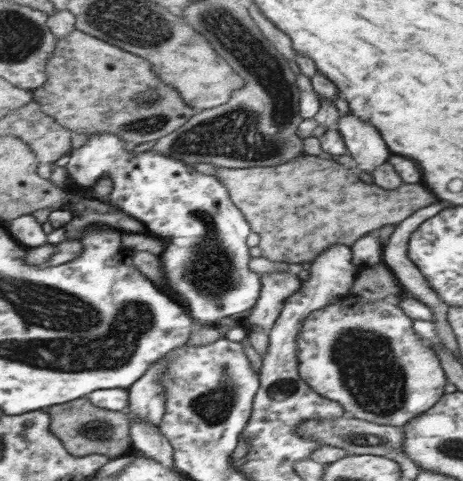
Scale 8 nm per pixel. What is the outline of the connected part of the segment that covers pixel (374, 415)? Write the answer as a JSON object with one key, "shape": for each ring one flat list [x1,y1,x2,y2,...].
{"shape":[[349,296,342,299,338,303,331,304,329,307,311,312,311,315,305,318,302,323,302,330,297,334,298,345,298,363,297,369,301,377,315,392,323,398,335,401,342,405,346,415,353,418,361,419,367,422,372,422,379,425,401,427,407,424,411,419,417,418,425,411,429,411,439,399,442,398,443,386,446,379,439,364,437,356,431,348,423,345,419,340,418,334,414,332,414,326,411,318,407,318,403,311,394,303,394,300,382,299,376,302,367,303,361,297]]}

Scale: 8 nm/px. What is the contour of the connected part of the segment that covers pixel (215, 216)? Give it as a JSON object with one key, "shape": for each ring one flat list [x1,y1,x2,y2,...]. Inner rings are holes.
{"shape":[[95,132,94,135,87,136,83,146,79,146,79,148,75,148,74,151,69,153,69,160,65,165,68,177,71,178,73,182,76,182,77,185,87,187,94,185,101,176,109,177,112,182,112,189,107,195,109,203,119,208,121,212,133,216,135,220,143,224,146,233,161,239,161,242,165,242,165,250,163,250,163,254,161,254,161,266,163,266,163,272,165,272,165,276,167,276,167,284,173,286,175,292,183,296,185,307,188,309,191,316,194,317,195,328,193,331,203,328,203,326,211,327,213,326,213,322,217,322,219,318,225,318,225,316,231,316,231,314,249,310,253,304,256,304,255,300,257,300,257,294,261,294,259,292,259,278,257,278,257,274,248,270,249,254,247,254,247,246,245,246,245,236,249,234,250,224,248,221,245,222,246,218,243,212,230,200,226,186,214,175,201,174,201,172,197,172,192,165,187,165,181,160,175,160,174,157,163,156,162,153,151,152,151,150,145,152,131,152,131,147,132,145,127,144,125,141,121,140,121,138,115,136,115,134,107,132,97,134,97,132]]}

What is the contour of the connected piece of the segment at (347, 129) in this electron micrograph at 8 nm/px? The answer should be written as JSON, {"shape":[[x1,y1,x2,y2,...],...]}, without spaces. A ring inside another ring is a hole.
{"shape":[[353,114,339,116,336,130,342,136,346,151,356,162,355,170,371,174,377,164,387,160,389,152,377,130,369,124,363,124]]}

